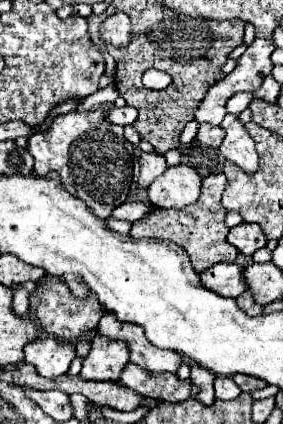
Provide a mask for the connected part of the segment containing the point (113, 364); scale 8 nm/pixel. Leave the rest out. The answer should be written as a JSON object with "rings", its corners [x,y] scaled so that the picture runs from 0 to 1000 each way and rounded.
{"rings":[[[339,792],[325,821],[290,854],[283,887],[304,896],[417,896],[431,868],[452,858],[452,816],[438,807]]]}

